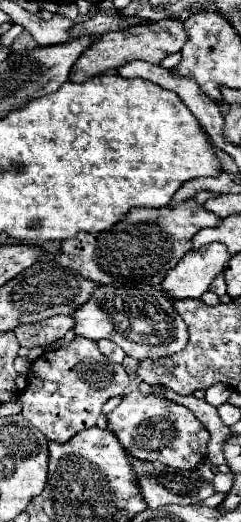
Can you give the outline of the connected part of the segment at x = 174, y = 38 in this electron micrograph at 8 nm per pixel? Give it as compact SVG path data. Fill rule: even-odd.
M164 18L160 22L150 22L148 26L130 26L120 32L106 32L98 42L94 42L72 66L72 72L68 76L70 82L84 82L92 76L98 76L102 72L114 72L120 66L124 66L130 60L144 60L152 64L160 64L168 54L180 52L186 42L186 32L182 22L174 18Z

